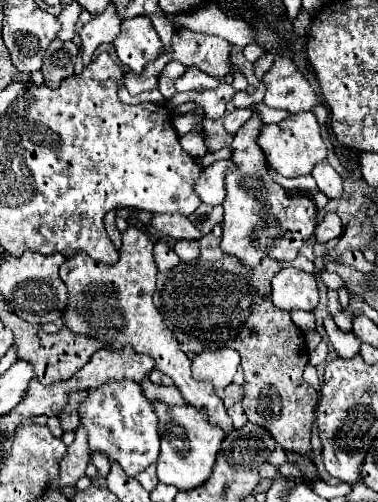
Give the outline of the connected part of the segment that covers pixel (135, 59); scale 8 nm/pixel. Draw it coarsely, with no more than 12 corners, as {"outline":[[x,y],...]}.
{"outline":[[147,16],[121,22],[117,58],[133,72],[161,52]]}

